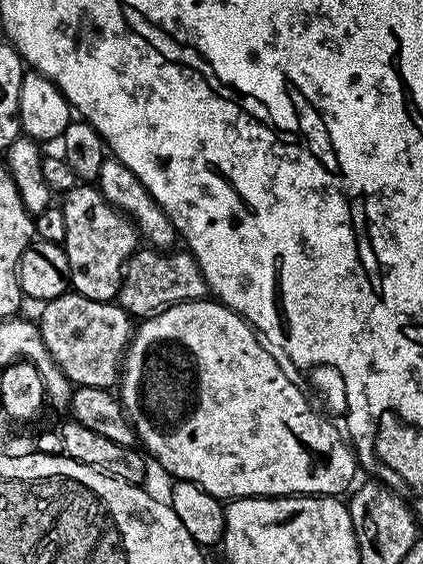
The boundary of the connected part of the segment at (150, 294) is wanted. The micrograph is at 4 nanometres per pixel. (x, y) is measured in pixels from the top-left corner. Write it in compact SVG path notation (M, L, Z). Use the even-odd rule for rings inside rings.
M138 249L125 262L117 302L134 320L149 319L163 313L176 303L193 303L210 294L207 281L195 261L185 249ZM145 250L145 251L144 251Z

